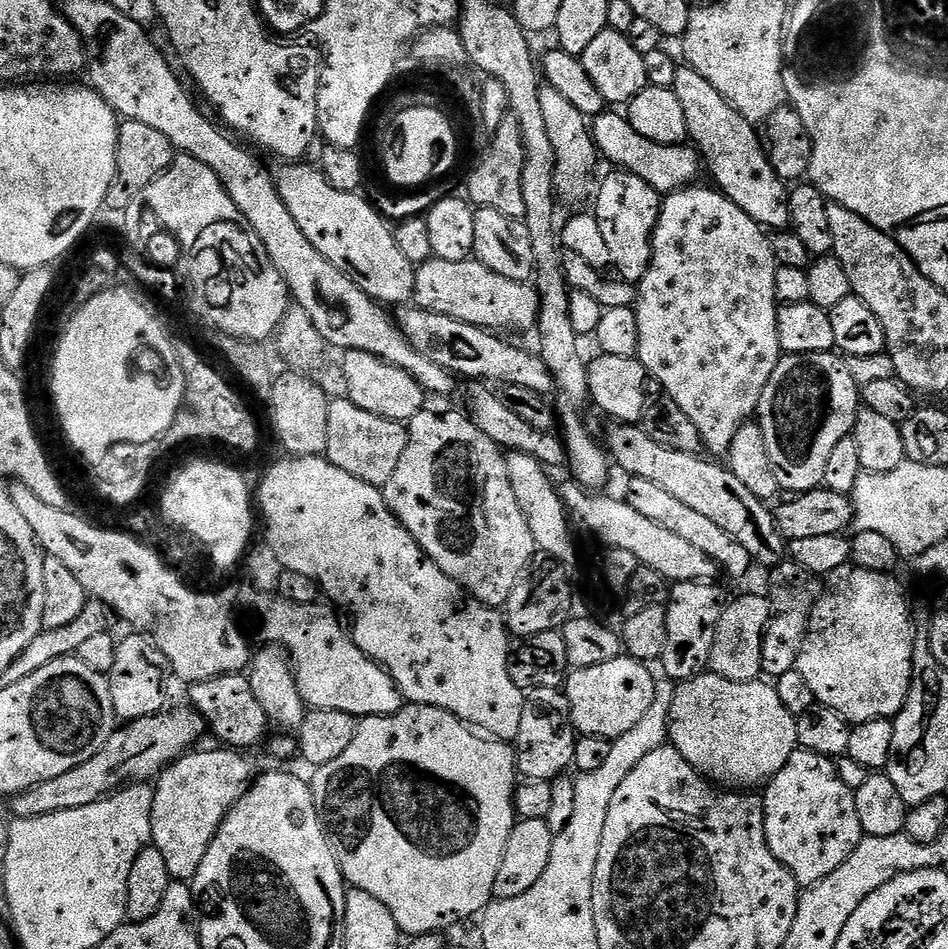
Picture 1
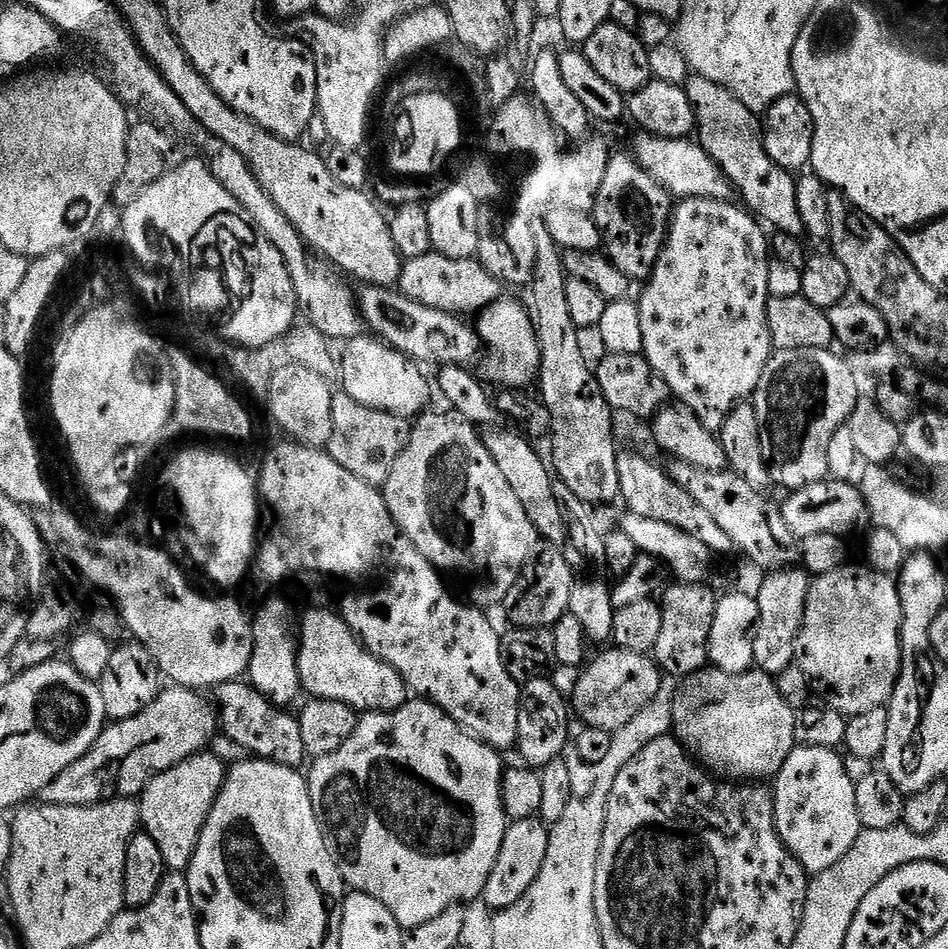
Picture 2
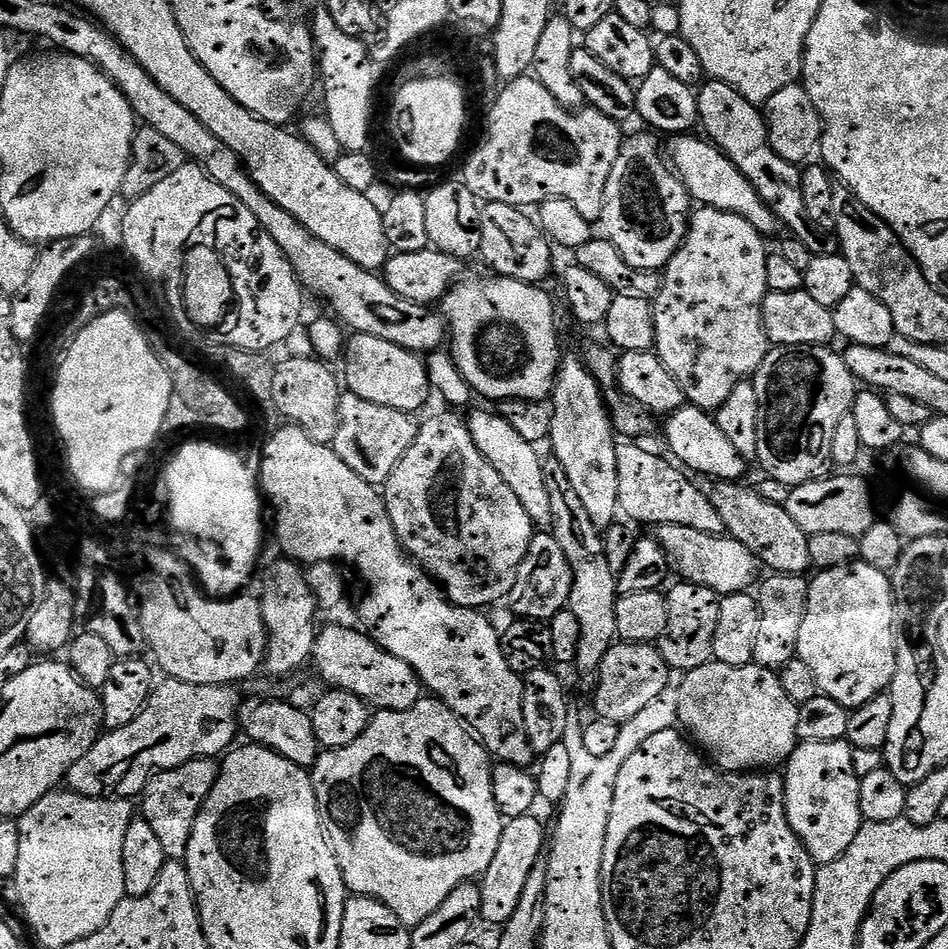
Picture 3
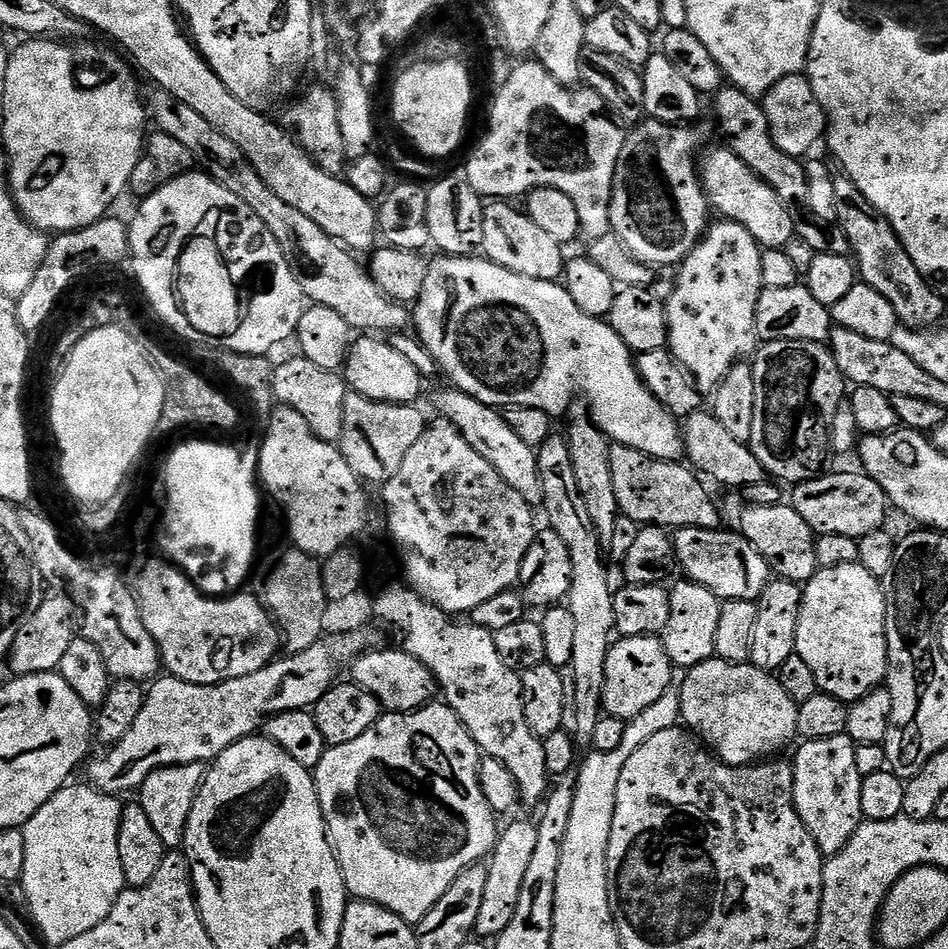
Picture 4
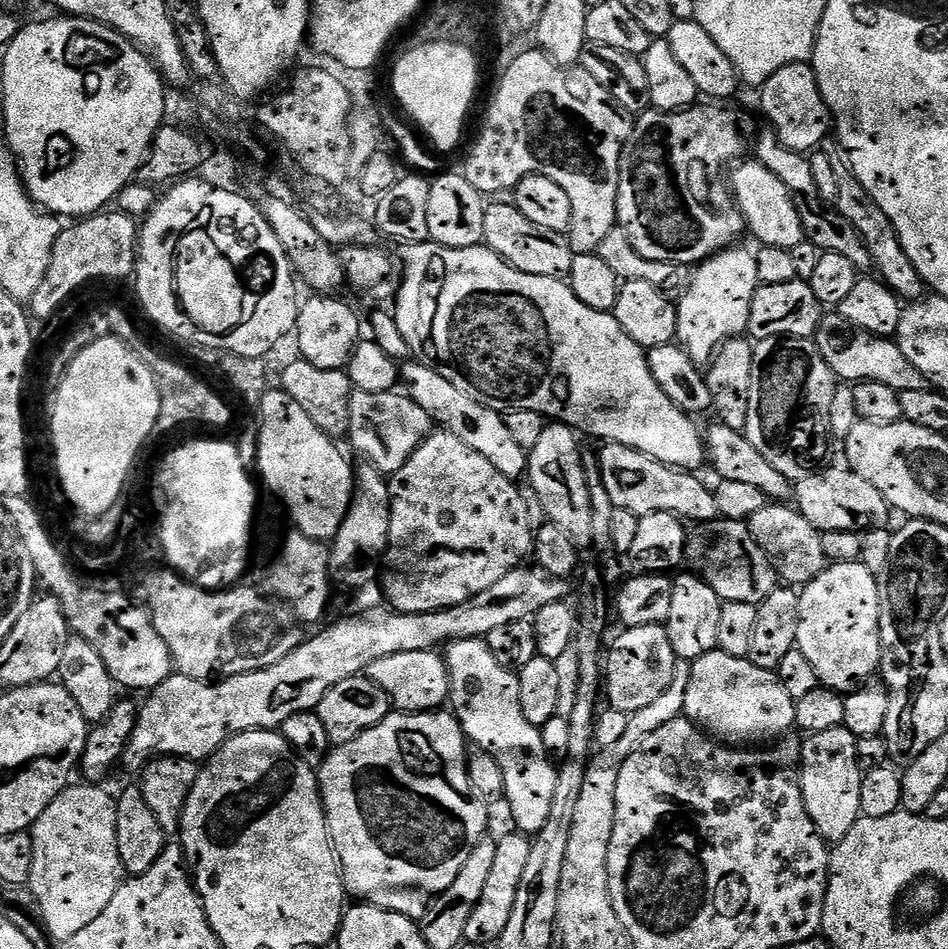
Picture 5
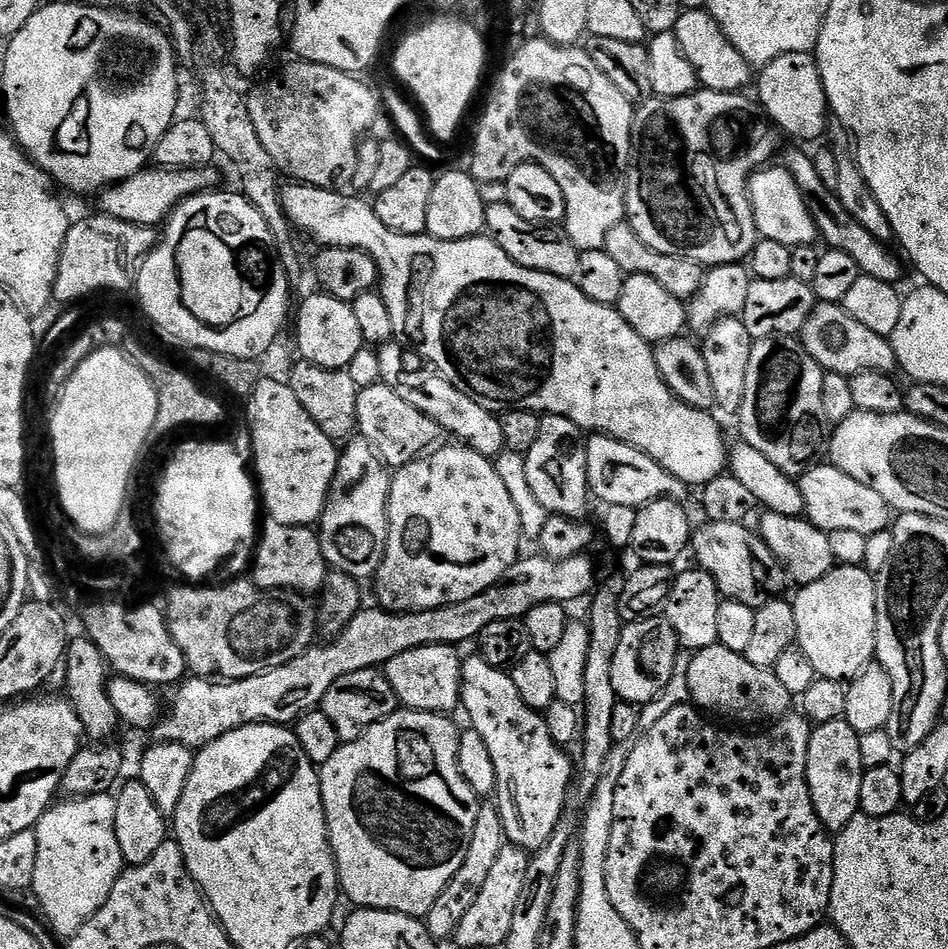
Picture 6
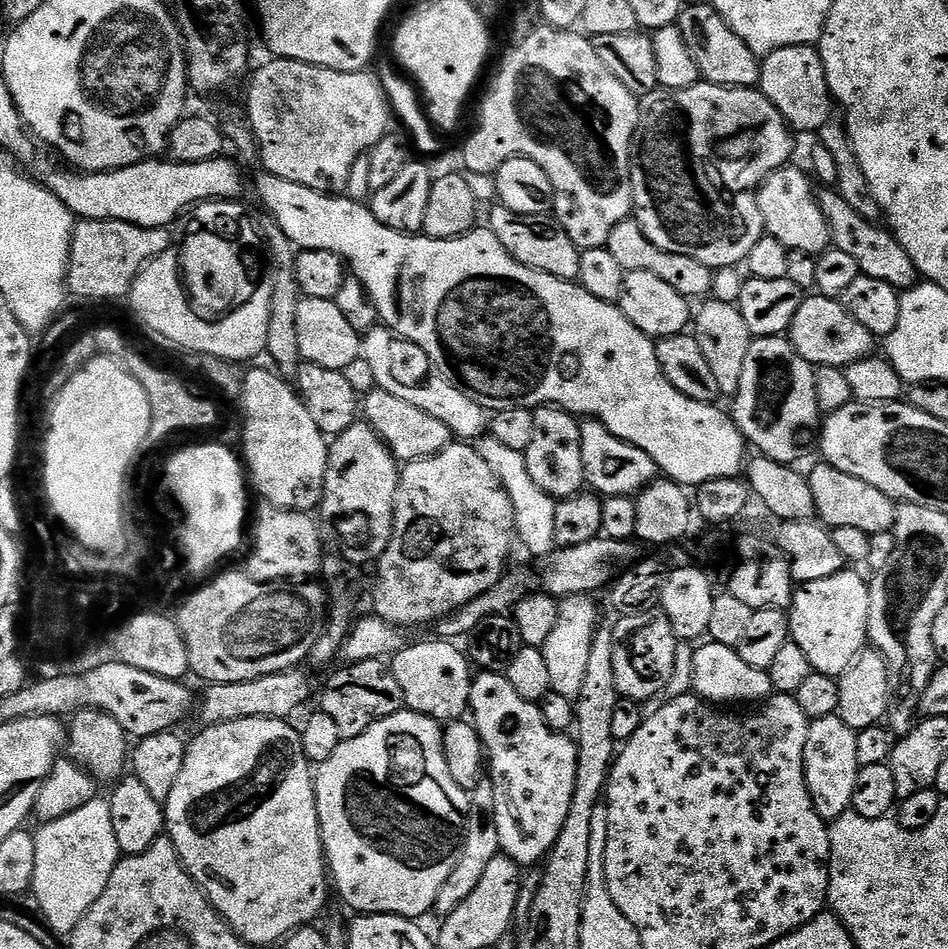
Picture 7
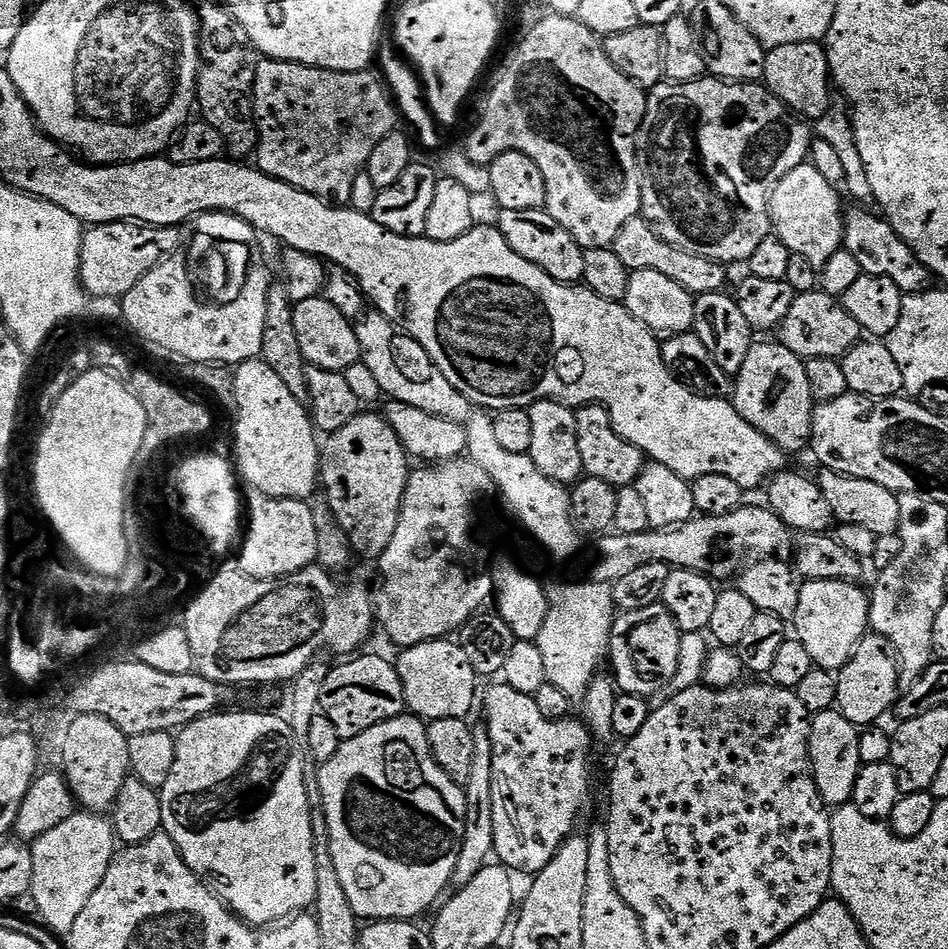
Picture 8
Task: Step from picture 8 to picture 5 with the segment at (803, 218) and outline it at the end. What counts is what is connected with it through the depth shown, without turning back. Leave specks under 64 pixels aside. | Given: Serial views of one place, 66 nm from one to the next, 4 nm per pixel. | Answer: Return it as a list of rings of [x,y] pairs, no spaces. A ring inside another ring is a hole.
[[[740,162],[731,169],[730,187],[732,197],[736,200],[741,214],[744,216],[744,223],[749,233],[753,232],[764,246],[778,246],[779,248],[793,248],[798,246],[806,237],[802,218],[798,218],[798,210],[794,206],[794,198],[786,186],[766,170],[758,162],[744,164]]]

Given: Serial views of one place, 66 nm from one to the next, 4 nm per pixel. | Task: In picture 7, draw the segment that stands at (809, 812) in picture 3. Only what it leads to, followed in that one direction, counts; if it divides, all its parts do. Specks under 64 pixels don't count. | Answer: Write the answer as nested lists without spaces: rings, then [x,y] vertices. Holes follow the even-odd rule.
[[[838,714],[830,718],[818,718],[811,721],[808,726],[804,755],[806,782],[818,814],[829,822],[838,819],[852,806],[854,786],[858,783],[858,774],[861,770],[856,734],[857,729],[846,726],[846,722],[842,722]]]

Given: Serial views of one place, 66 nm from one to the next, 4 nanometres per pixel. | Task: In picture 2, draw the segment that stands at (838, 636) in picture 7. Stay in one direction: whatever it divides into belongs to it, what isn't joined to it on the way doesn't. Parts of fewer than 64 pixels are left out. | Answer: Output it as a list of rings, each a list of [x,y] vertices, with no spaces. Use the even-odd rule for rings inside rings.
[[[845,566],[830,574],[815,577],[806,598],[804,625],[796,647],[796,663],[806,670],[813,685],[824,687],[823,695],[830,706],[843,716],[866,714],[866,710],[883,708],[892,699],[900,677],[900,627],[902,606],[900,589],[893,577],[861,566]]]

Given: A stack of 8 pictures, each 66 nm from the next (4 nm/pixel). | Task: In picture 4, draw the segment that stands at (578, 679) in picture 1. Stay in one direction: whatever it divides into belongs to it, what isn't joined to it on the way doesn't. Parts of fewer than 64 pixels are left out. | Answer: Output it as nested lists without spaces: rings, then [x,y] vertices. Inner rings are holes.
[[[620,636],[606,654],[604,712],[625,722],[633,720],[646,706],[654,706],[666,694],[673,667],[660,636]]]

